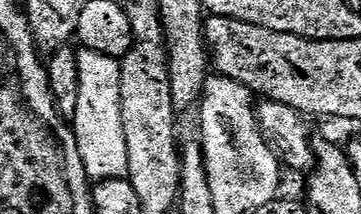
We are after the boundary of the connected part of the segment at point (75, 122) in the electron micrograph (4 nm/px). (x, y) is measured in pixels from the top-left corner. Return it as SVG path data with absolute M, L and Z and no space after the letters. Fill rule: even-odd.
M84 50L77 55L76 62L79 76L77 112L70 119L70 127L84 163L84 173L95 181L127 177L126 138L120 109L120 60Z

